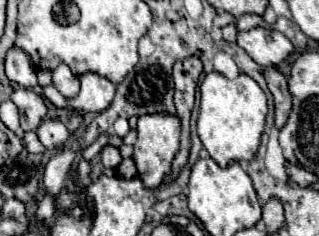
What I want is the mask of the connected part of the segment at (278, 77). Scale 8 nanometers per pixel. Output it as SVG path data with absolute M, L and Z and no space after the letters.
M275 67L267 69L267 85L275 99L275 127L281 129L287 123L287 117L291 113L291 93L287 89L287 79L281 75Z

